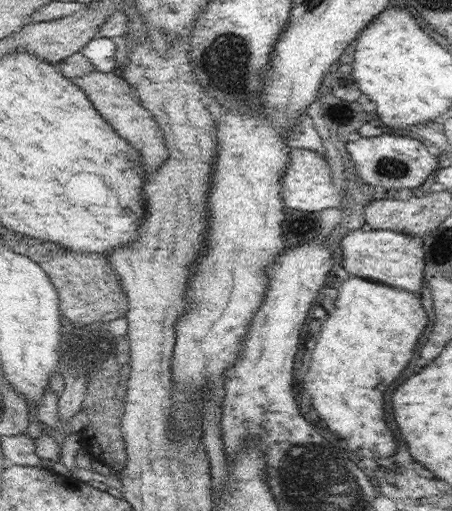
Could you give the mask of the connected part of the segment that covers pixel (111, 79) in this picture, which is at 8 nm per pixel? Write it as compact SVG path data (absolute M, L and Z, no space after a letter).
M94 68L81 77L72 79L90 99L94 108L107 120L108 124L128 140L130 146L134 146L139 152L139 159L145 166L145 171L152 173L167 159L167 148L162 129L155 118L141 105L138 93L122 78L116 76L113 71L105 73Z

